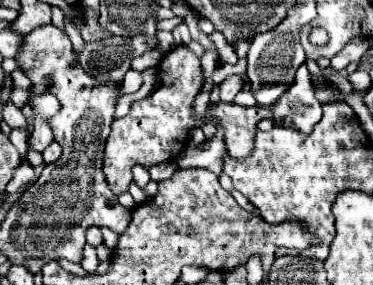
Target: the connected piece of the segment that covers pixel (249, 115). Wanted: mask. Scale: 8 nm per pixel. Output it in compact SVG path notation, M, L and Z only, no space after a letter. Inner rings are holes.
M234 103L214 105L214 119L226 129L226 141L230 143L234 159L246 159L254 151L256 123L262 119L274 119L270 107L240 107Z

